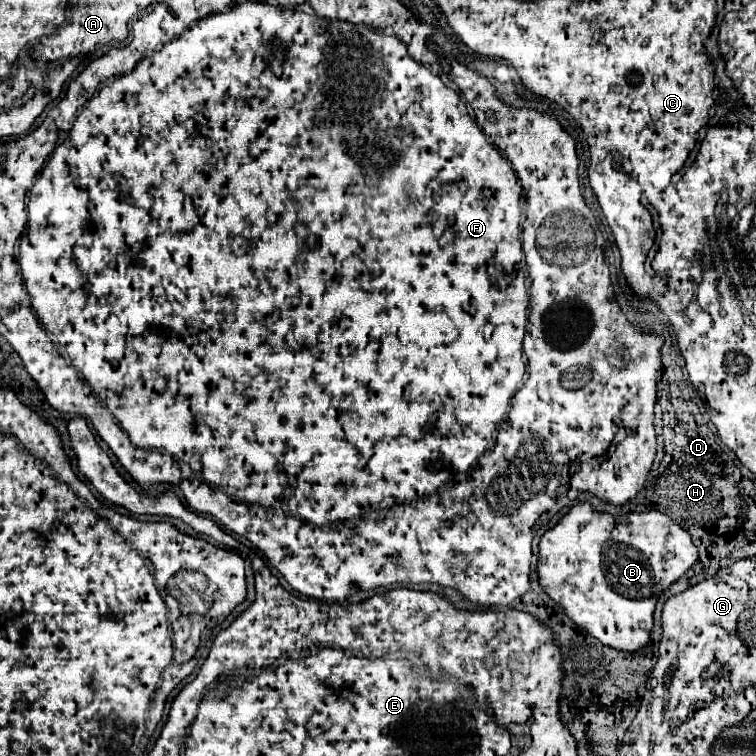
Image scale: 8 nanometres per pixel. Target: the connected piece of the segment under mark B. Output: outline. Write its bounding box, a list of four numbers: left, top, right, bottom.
[537,501,699,653]

